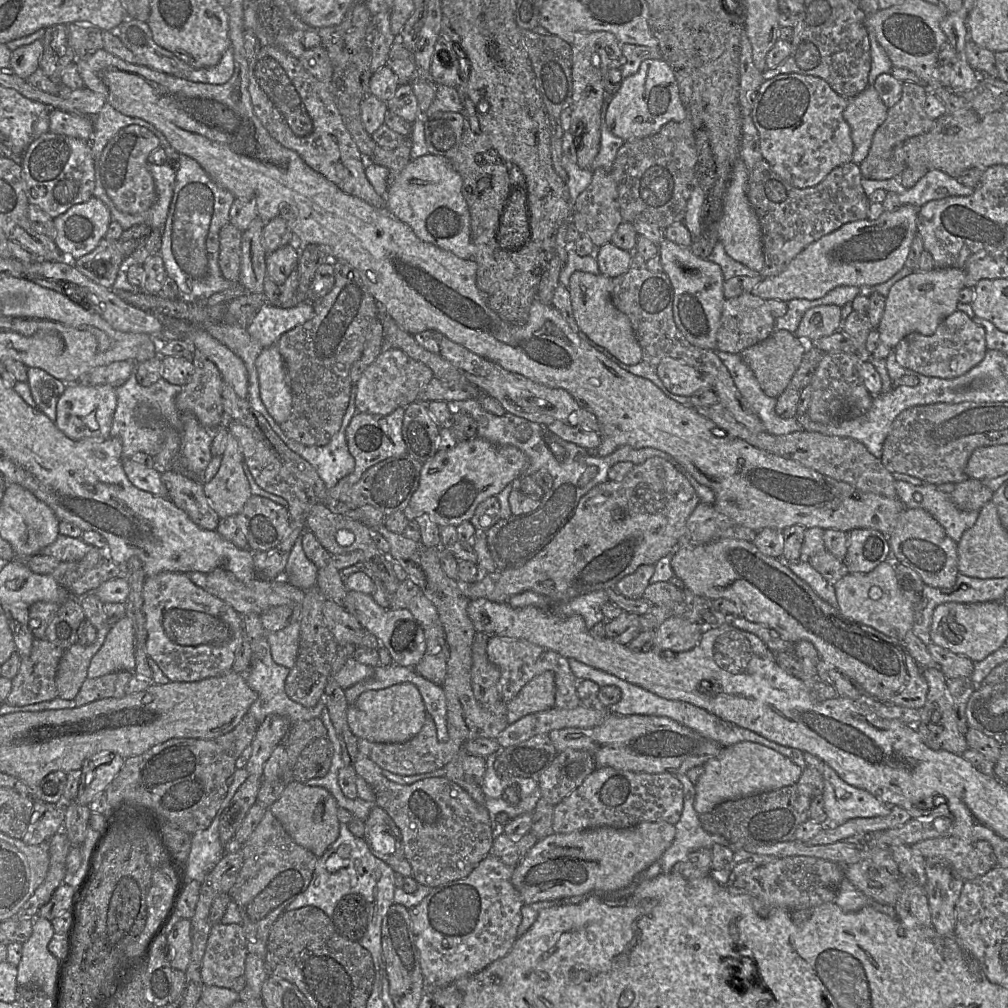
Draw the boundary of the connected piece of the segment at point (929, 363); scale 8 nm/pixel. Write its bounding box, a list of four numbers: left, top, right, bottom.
[893,310,988,379]

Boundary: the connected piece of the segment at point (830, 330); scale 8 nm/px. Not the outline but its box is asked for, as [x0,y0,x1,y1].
[795,305,842,342]

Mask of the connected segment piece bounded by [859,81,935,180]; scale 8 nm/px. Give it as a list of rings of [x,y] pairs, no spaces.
[[[908,81],[902,84],[900,100],[896,105],[888,109],[885,121],[874,133],[867,157],[859,164],[862,176],[865,179],[885,180],[898,178],[907,169],[902,143],[911,137],[928,132],[935,124],[935,120],[929,118],[924,111],[924,103],[928,95],[926,90],[922,86]]]

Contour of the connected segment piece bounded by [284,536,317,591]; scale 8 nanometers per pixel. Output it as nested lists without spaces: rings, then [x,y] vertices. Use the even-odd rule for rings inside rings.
[[[301,536],[297,539],[290,552],[284,577],[290,584],[305,591],[316,586],[317,567],[306,556]]]

